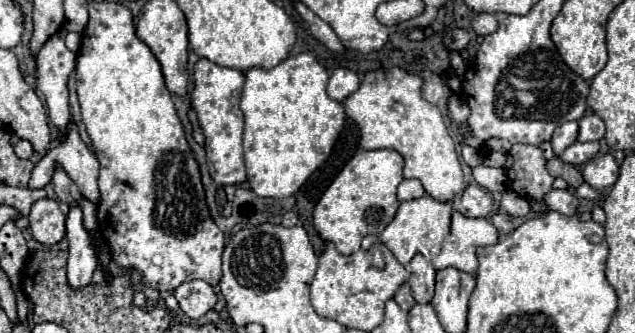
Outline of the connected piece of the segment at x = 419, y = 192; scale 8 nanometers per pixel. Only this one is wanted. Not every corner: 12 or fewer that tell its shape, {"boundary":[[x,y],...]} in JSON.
{"boundary":[[402,180],[400,202],[422,198],[424,186],[418,180]]}

